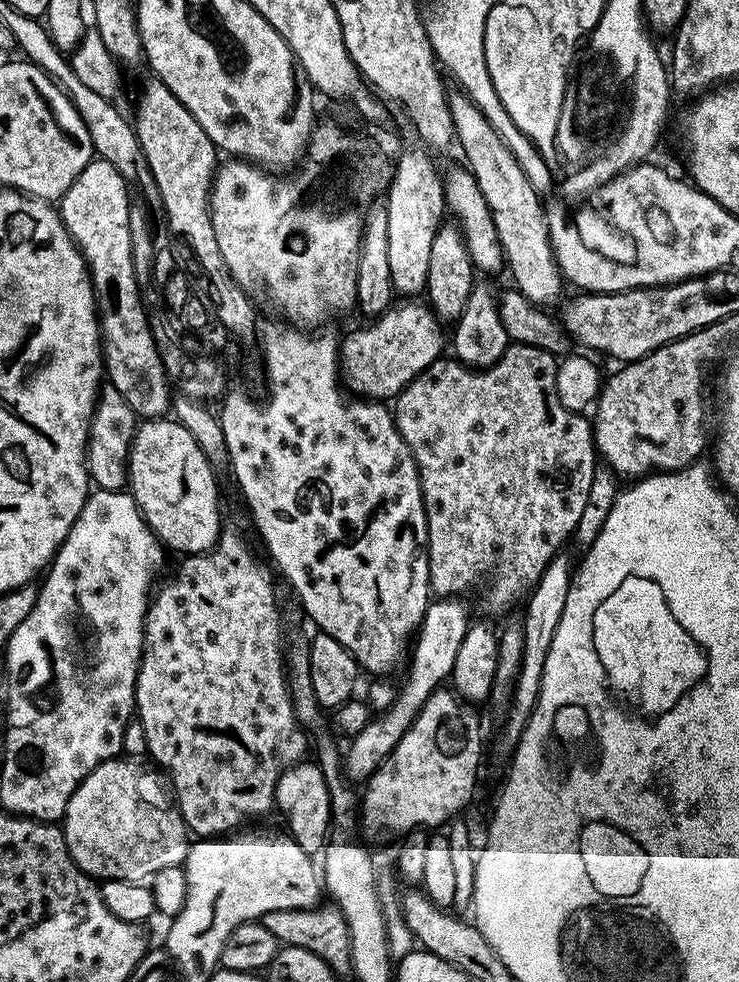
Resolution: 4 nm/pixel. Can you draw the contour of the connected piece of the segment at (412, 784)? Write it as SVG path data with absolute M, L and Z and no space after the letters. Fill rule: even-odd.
M437 690L430 694L430 698L422 706L422 710L412 720L412 724L406 730L406 734L402 734L402 738L398 742L398 746L394 746L394 750L389 756L385 756L384 761L380 763L380 767L376 769L376 773L366 782L368 788L362 792L362 828L372 836L380 836L384 832L384 828L388 832L400 832L399 834L407 834L417 830L436 830L439 824L447 825L449 822L455 821L460 811L467 806L472 800L472 795L476 792L476 775L480 772L480 751L483 750L484 744L480 741L480 720L476 717L477 709L473 705L463 701L456 695L455 691Z

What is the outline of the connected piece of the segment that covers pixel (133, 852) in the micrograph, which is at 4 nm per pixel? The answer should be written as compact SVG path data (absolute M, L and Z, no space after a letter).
M117 759L100 763L79 784L64 811L62 831L68 853L84 873L96 880L147 881L158 870L182 866L190 847L190 833L165 781L154 772L135 773L126 763Z

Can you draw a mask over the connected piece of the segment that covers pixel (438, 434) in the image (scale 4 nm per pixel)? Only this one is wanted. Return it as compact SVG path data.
M512 342L500 361L483 370L461 364L459 359L451 359L441 358L426 366L426 370L422 370L420 376L415 376L394 400L396 425L416 459L416 469L420 472L420 485L424 491L424 509L428 515L428 582L431 591L440 598L460 598L465 595L463 592L485 583L485 602L494 611L504 612L507 608L514 607L520 599L521 603L531 593L542 578L548 563L561 555L563 548L560 547L567 540L573 539L579 519L586 509L595 468L598 465L594 428L587 415L573 414L562 404L556 385L558 360L546 350Z

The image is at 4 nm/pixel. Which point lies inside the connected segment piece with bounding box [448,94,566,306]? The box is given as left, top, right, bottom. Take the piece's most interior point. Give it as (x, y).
(515, 204)

